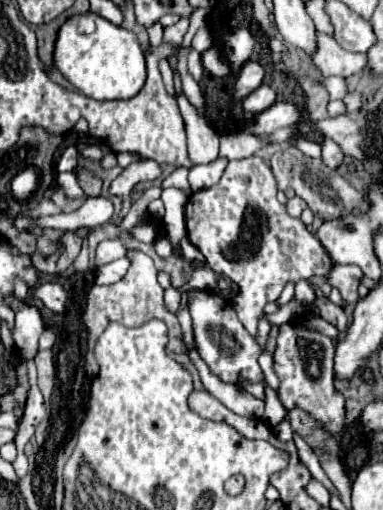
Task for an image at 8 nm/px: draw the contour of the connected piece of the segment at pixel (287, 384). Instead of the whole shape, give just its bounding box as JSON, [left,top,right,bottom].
[274,323,346,439]

